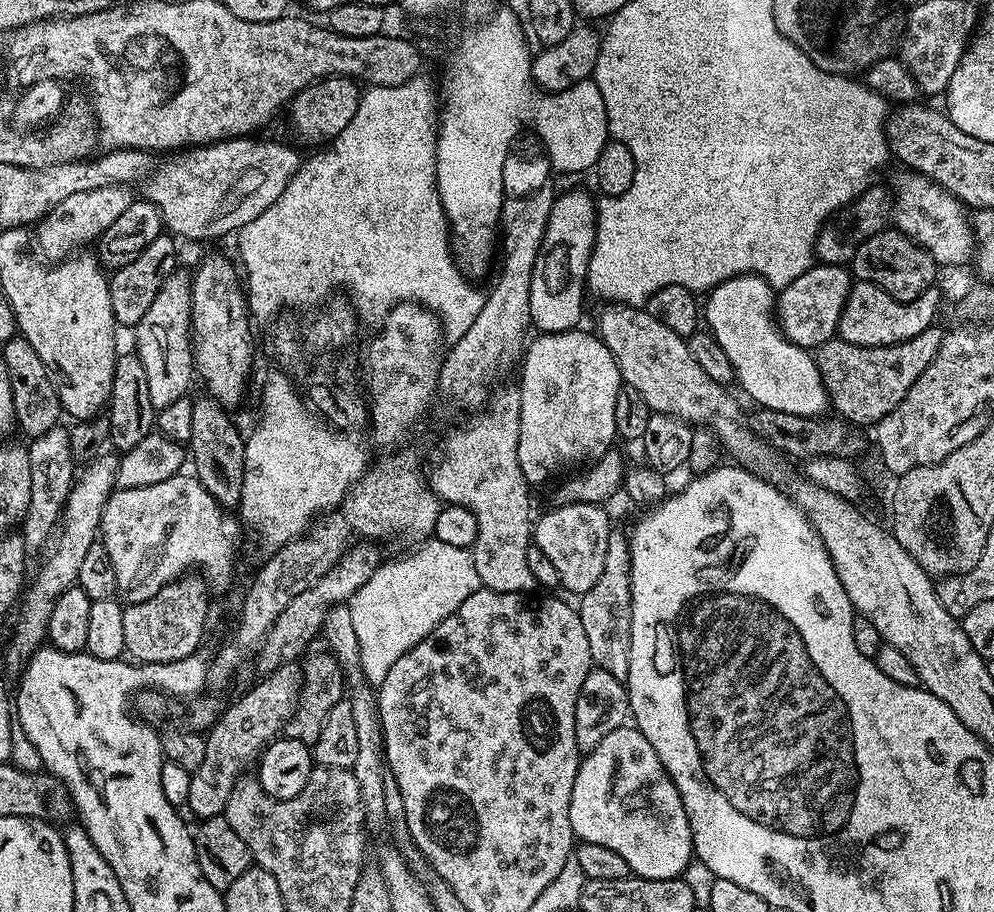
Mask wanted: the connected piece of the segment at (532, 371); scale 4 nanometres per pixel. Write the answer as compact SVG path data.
M573 330L571 332L546 332L537 335L536 341L529 343L522 352L522 365L524 369L520 372L518 387L520 390L520 433L518 434L518 462L522 466L522 474L527 478L529 485L544 484L551 476L556 476L559 472L568 471L568 474L575 473L585 466L602 459L604 455L613 447L612 444L618 440L615 428L614 410L617 405L617 397L622 381L618 362L614 362L614 354L610 354L608 347L600 341L599 335L588 332Z

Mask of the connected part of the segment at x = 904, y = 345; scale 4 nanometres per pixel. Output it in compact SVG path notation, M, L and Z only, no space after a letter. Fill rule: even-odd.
M933 326L906 342L885 344L882 348L863 348L839 338L827 340L815 349L814 355L831 411L849 425L874 426L906 398L906 390L918 382L918 374L934 362L934 354L938 354L945 335L945 329Z

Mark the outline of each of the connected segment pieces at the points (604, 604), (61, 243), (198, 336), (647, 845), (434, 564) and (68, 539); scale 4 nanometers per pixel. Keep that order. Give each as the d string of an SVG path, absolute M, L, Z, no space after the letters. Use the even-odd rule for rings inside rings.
M620 534L612 535L606 550L606 566L602 566L598 582L594 582L594 586L590 586L590 590L579 597L578 603L582 627L586 629L586 639L590 641L593 665L622 681L627 681L630 670L631 561L627 539L623 535L620 537Z
M115 184L101 189L86 190L85 193L70 194L62 202L58 202L37 223L35 229L38 244L46 256L44 258L59 262L73 255L79 249L78 246L99 239L101 233L105 232L135 200L136 196L132 191L129 185Z
M208 256L196 272L191 273L192 278L192 362L197 377L204 379L207 395L217 400L228 410L234 409L236 403L244 396L248 388L248 375L252 372L252 324L246 292L242 287L241 277L235 263L231 264L224 256Z
M621 726L610 730L594 750L580 761L580 769L574 778L574 790L570 794L570 826L575 839L592 840L598 846L613 848L626 862L629 873L643 880L675 880L685 875L688 863L693 863L690 851L690 833L686 810L680 807L680 795L664 771L662 762L635 726Z
M434 538L417 543L413 548L416 548L413 552L408 552L405 556L390 561L389 564L387 561L383 565L384 585L381 588L372 588L373 586L359 588L348 604L350 622L354 622L354 631L358 637L364 679L373 686L386 682L390 666L394 666L394 662L398 662L402 654L418 646L422 638L429 636L439 624L450 618L450 614L454 614L454 610L458 610L458 606L462 606L462 602L466 602L466 598L470 598L470 594L474 594L482 586L478 570L474 570L474 558L469 549L450 546Z
M100 454L75 477L68 501L64 504L62 523L54 540L56 549L49 554L48 561L41 566L40 573L33 584L31 581L30 587L23 595L19 609L20 617L16 620L12 638L8 642L8 653L5 654L4 660L13 674L19 673L28 659L47 641L48 623L50 613L54 610L54 602L58 602L58 598L67 588L76 584L84 556L90 551L90 546L98 542L100 519L106 502L116 488L116 461L115 455Z

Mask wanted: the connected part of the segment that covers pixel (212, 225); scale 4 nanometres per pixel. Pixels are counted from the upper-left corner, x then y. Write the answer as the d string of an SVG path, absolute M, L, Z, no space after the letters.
M233 138L196 146L187 151L184 154L187 154L186 156L172 160L149 174L142 192L143 199L149 200L158 210L165 229L173 237L181 241L216 240L227 232L235 233L244 228L246 222L254 222L254 218L258 218L262 210L270 210L270 206L278 202L282 190L286 190L286 186L300 168L302 156L288 144L279 144L276 140L256 139L260 138Z

